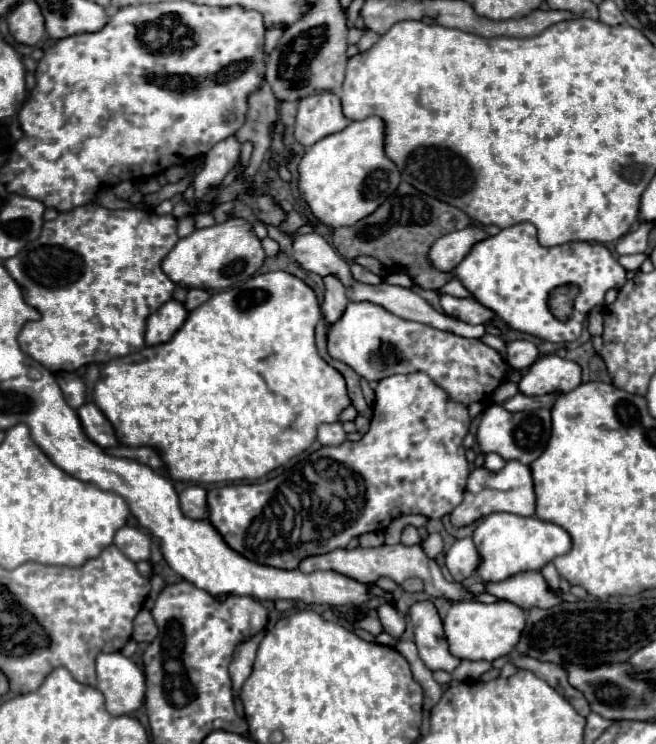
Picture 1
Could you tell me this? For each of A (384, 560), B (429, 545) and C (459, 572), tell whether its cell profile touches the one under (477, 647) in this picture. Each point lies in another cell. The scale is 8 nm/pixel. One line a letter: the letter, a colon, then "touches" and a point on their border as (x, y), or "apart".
A: touches (463, 600)
B: apart
C: apart

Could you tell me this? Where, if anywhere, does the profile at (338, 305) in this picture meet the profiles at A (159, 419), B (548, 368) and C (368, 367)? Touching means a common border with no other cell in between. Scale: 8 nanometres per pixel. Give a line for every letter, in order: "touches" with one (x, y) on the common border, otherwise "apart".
A: touches (320, 308)
B: apart
C: touches (339, 317)

